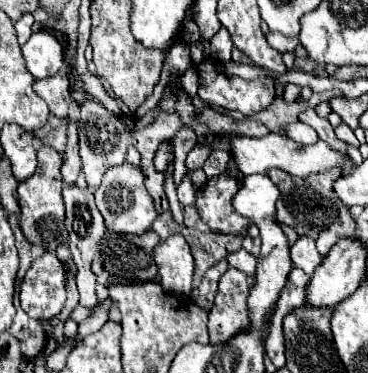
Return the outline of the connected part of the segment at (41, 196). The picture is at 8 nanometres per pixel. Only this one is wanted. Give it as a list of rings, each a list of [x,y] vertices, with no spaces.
[[[52,147],[38,149],[38,169],[36,173],[18,185],[18,205],[20,205],[20,227],[32,245],[46,251],[56,251],[68,239],[64,227],[64,201],[62,201],[62,177],[60,177],[62,157]]]

